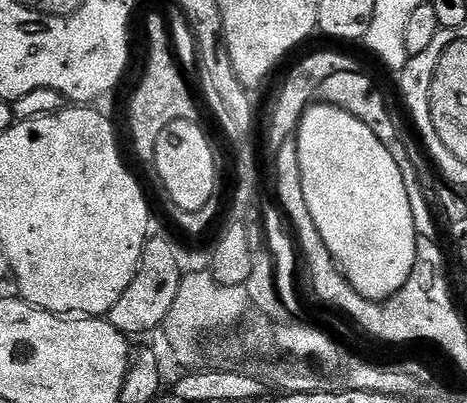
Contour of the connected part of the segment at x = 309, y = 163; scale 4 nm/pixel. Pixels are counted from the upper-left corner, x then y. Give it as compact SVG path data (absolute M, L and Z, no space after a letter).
M311 104L298 124L296 140L304 203L308 203L312 223L316 223L316 231L320 231L320 239L324 239L334 262L348 283L352 283L367 301L386 301L395 297L412 275L419 239L408 191L404 187L404 175L400 167L396 167L396 159L392 159L388 147L372 135L367 125L338 105Z

